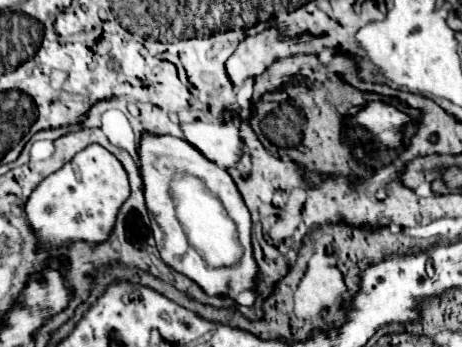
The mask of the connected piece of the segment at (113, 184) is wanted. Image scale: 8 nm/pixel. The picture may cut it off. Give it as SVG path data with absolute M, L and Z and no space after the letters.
M91 144L77 152L61 170L49 174L27 198L25 214L39 246L65 246L69 242L107 242L119 208L129 198L127 172L103 146Z

